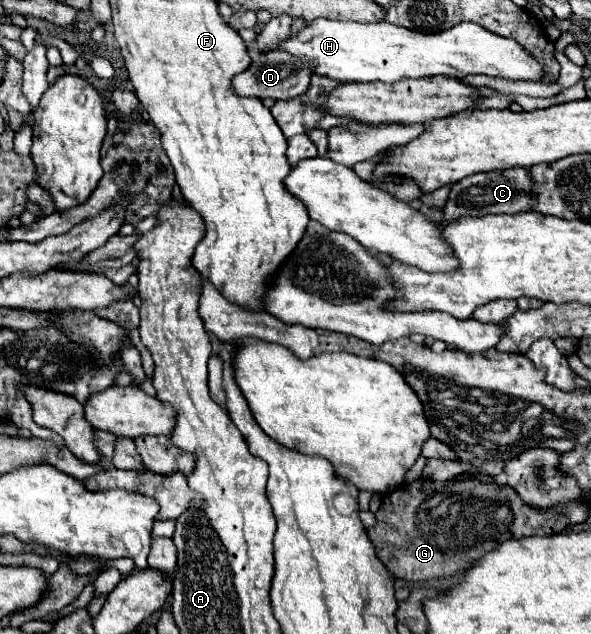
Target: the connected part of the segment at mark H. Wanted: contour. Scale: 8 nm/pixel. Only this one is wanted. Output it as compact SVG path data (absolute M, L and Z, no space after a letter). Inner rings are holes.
M318 18L314 24L304 26L298 36L290 36L282 42L280 48L312 62L316 66L316 74L338 82L398 82L404 78L426 78L438 74L454 78L486 74L524 82L544 80L542 64L516 40L496 36L472 22L462 22L436 34L422 34L388 22L360 24Z

